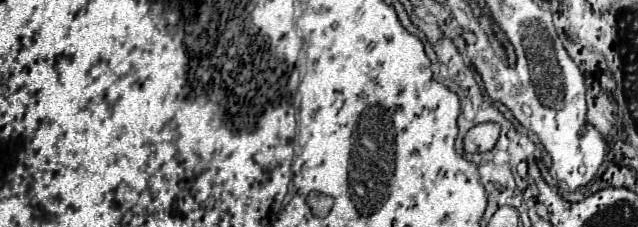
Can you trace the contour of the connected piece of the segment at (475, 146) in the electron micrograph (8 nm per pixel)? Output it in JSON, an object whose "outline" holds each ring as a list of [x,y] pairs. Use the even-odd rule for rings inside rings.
{"outline":[[[480,123],[480,125],[474,125],[466,137],[464,137],[464,151],[468,153],[482,153],[482,151],[488,151],[494,147],[496,139],[498,139],[498,133],[500,133],[500,127],[496,123]]]}

